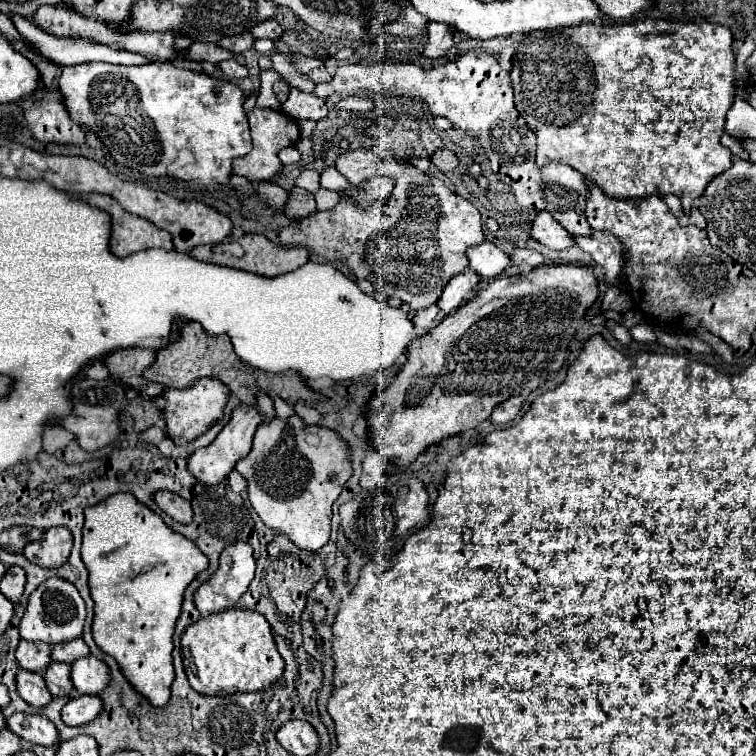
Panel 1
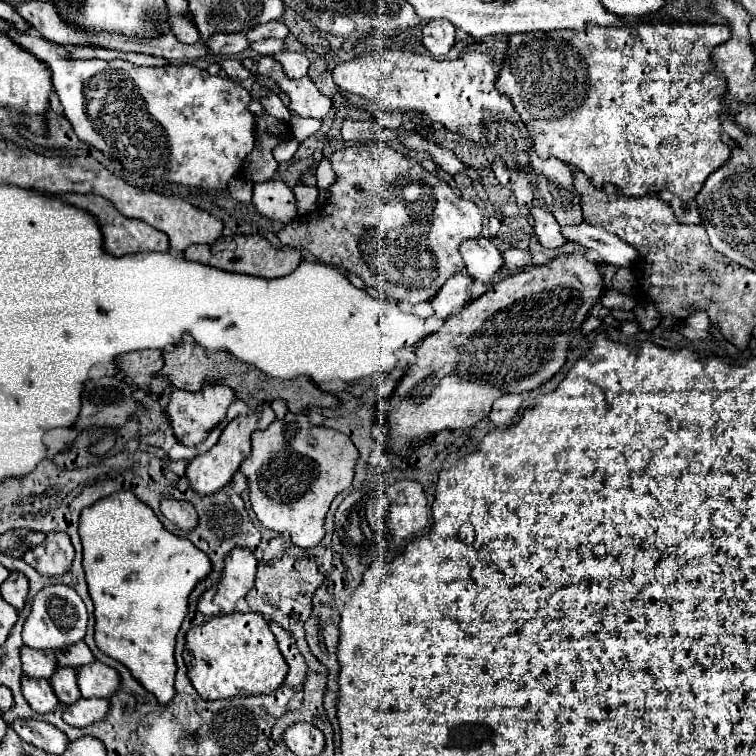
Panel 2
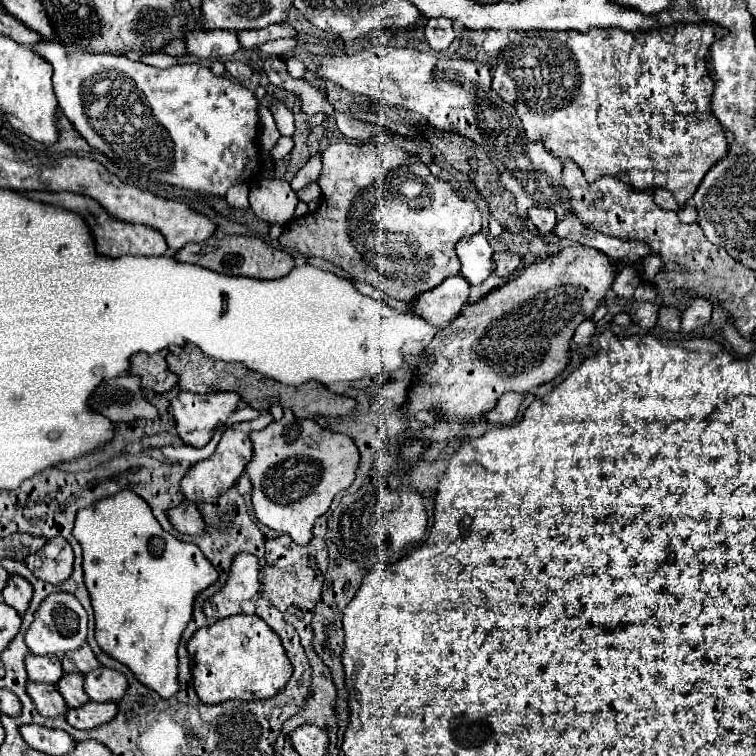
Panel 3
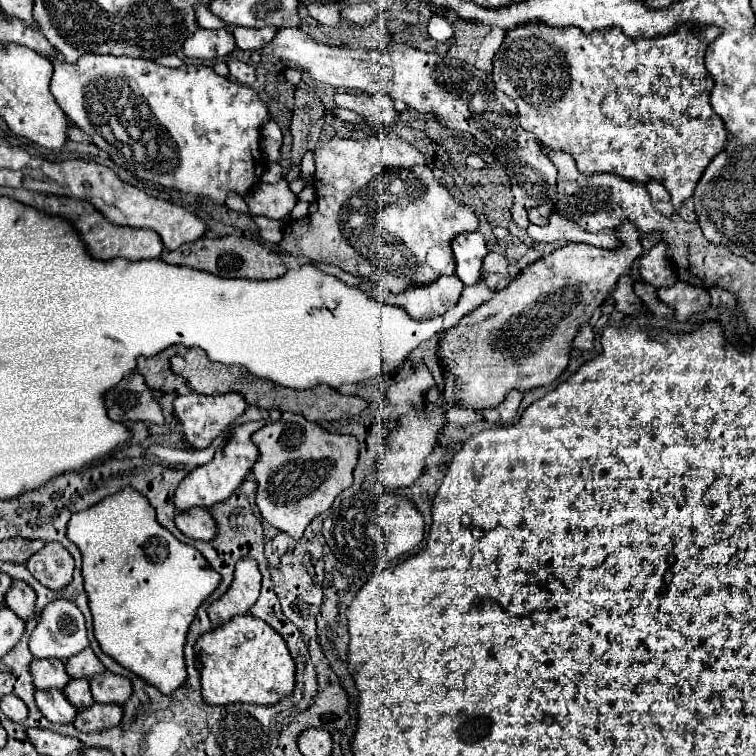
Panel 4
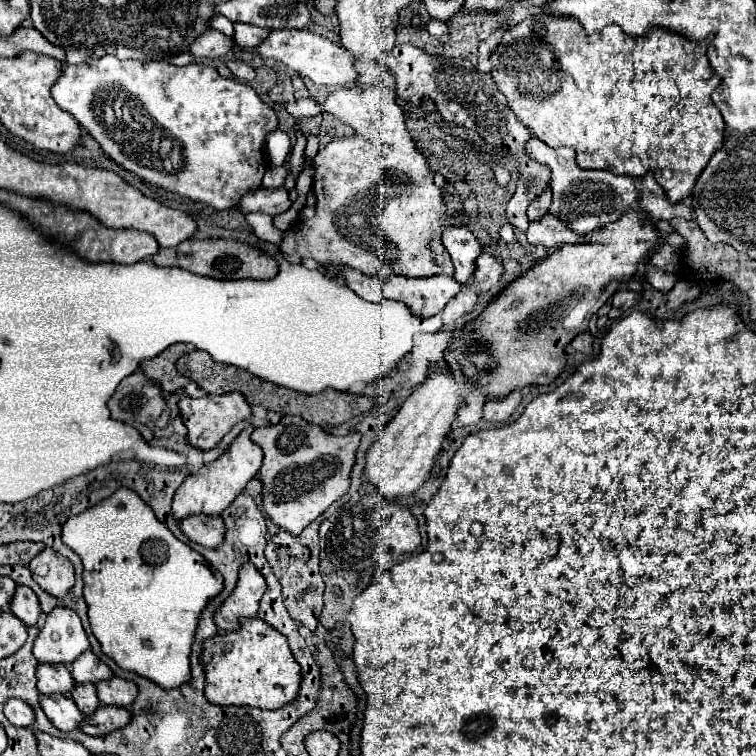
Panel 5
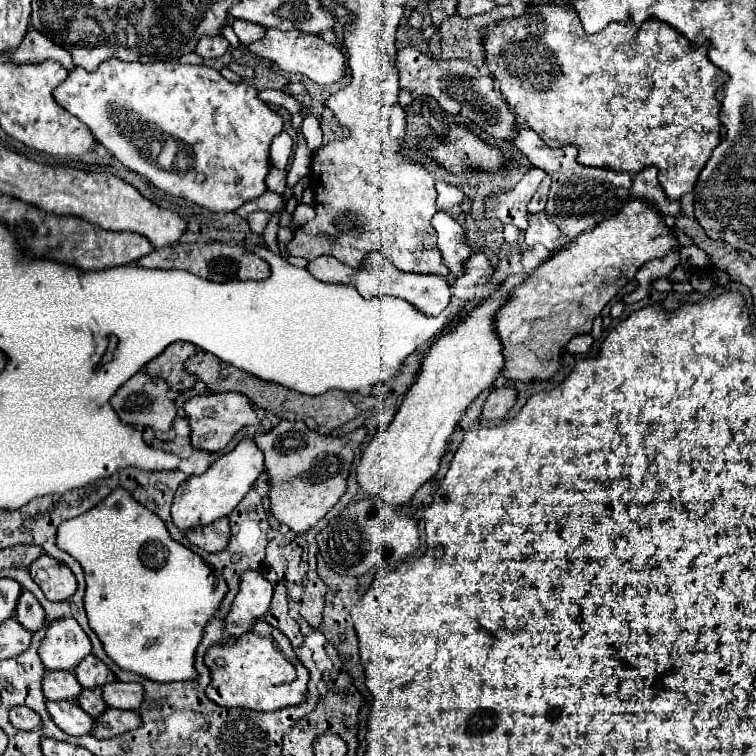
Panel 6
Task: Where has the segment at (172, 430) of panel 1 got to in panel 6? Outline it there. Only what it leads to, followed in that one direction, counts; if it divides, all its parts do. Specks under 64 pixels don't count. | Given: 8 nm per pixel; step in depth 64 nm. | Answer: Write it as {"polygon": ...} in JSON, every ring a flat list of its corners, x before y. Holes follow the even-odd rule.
{"polygon":[[226,392,226,394,202,394,202,396,194,396,190,400,184,402,184,410,186,410,186,418,190,424,190,440,192,446,206,450,206,452,218,452,224,450,226,444,232,440,232,436,248,426,248,424,258,424,258,418,248,402,246,396,238,394,238,392]]}

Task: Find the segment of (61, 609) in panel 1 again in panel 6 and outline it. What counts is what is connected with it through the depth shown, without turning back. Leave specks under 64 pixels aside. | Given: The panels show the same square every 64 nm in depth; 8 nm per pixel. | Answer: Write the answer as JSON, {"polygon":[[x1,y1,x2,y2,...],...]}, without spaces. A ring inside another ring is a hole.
{"polygon":[[74,618,54,620,38,648,38,656,48,670,74,670,90,652,90,640]]}

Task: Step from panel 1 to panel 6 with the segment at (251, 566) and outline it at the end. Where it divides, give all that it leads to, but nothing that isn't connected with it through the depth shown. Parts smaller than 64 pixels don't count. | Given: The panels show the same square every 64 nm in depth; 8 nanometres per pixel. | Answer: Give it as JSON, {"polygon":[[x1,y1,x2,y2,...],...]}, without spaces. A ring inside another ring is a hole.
{"polygon":[[246,570,240,576,240,590,230,604,230,614,224,618,226,634,242,636,250,630,250,624,266,614,266,606,270,606,272,586,256,574,256,570]]}

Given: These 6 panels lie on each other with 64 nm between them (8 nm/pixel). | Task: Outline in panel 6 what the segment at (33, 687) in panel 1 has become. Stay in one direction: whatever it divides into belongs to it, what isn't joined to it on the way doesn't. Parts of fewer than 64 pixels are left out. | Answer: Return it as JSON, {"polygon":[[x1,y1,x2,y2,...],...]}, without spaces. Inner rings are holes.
{"polygon":[[48,700,46,710,52,722,70,736,90,734,90,726,94,726,94,720,76,702,70,702,70,700,64,700,64,702]]}

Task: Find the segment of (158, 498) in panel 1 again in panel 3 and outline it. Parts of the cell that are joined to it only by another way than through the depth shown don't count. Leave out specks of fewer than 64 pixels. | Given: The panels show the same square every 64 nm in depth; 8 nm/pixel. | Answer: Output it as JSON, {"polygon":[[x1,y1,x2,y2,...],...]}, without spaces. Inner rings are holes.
{"polygon":[[182,502,182,504,166,510,166,514,168,514,170,524,182,534,196,536,196,534,202,534,202,530,204,530,202,514,198,512,196,504,192,504,192,502]]}

